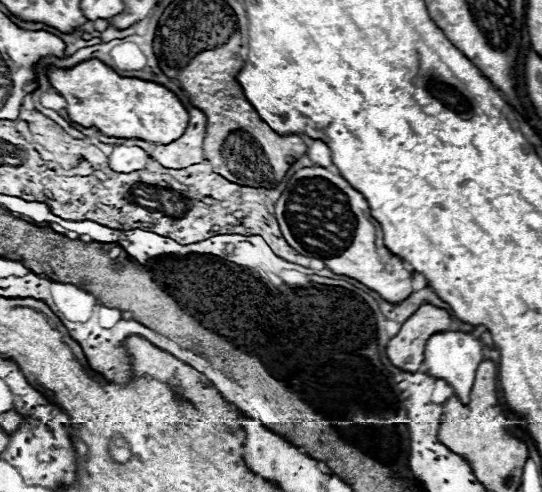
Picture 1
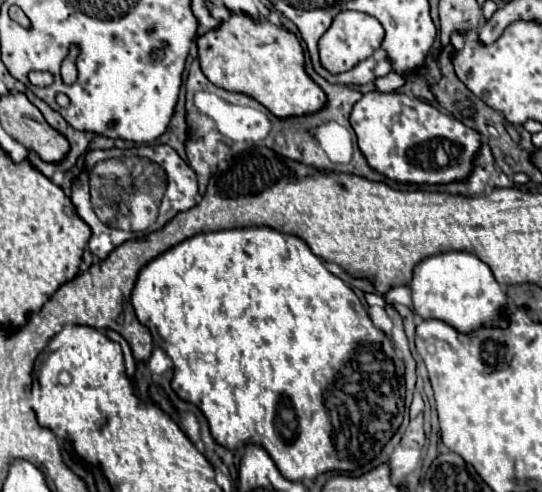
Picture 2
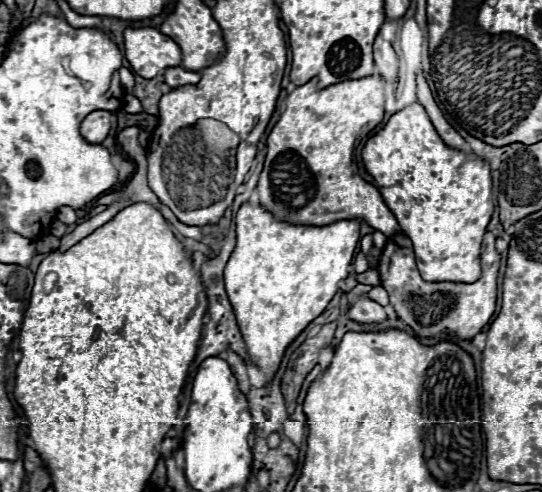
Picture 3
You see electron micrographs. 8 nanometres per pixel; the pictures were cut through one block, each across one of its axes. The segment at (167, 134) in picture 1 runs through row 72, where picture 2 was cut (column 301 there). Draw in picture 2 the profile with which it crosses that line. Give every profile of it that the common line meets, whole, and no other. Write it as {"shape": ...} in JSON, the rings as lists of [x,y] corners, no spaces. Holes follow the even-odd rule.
{"shape":[[[232,14],[218,30],[198,38],[198,52],[202,72],[212,84],[254,98],[276,118],[310,116],[328,102],[324,90],[304,70],[304,50],[296,36],[270,22]]]}

